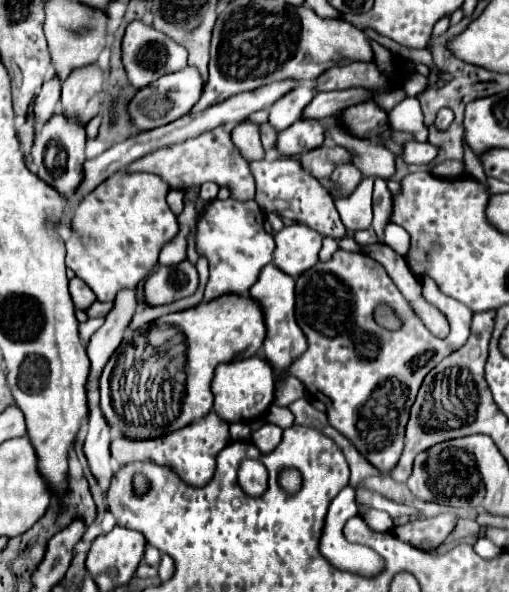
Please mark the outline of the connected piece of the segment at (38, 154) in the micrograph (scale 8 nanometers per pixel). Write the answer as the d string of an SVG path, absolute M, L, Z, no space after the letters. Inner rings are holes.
M57 110L49 122L37 132L31 148L33 160L43 160L39 166L39 176L57 188L61 194L71 194L77 190L79 182L83 180L83 162L85 162L85 142L87 142L87 132L85 124L77 124L77 120L65 120L61 116L61 110Z

